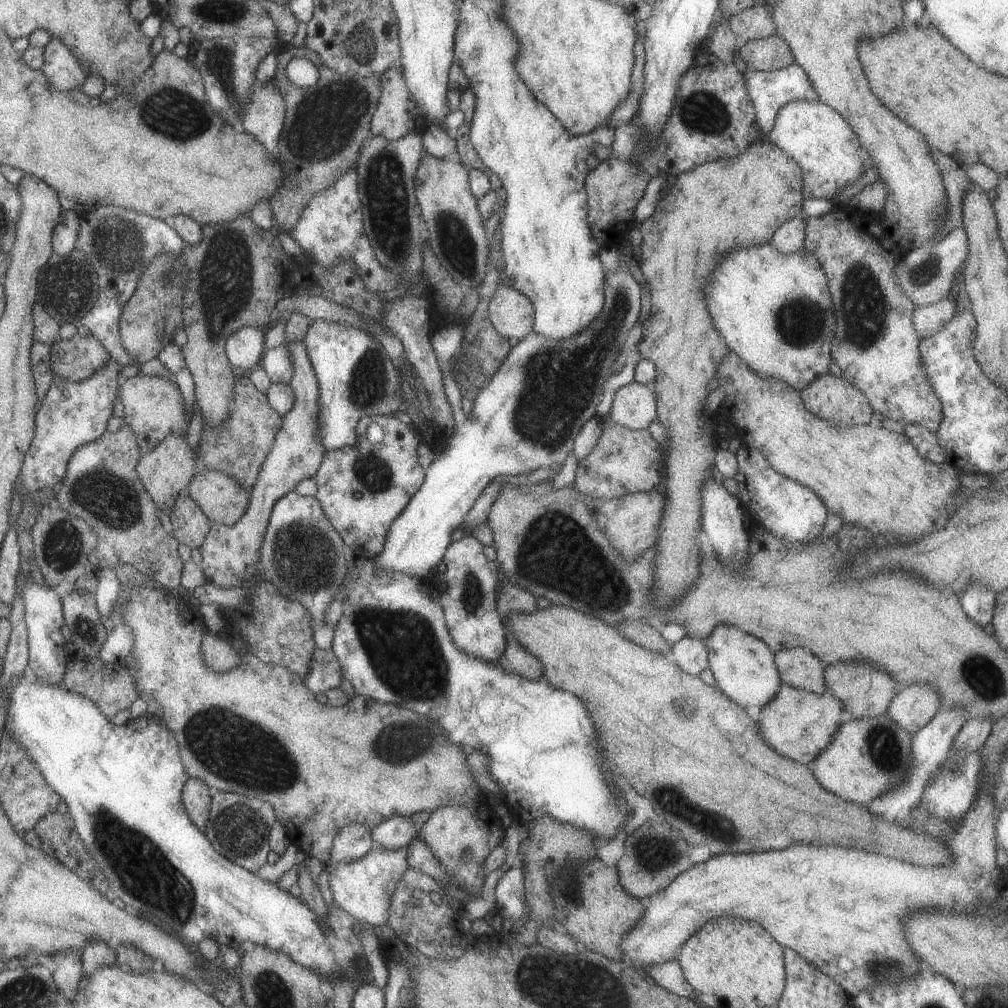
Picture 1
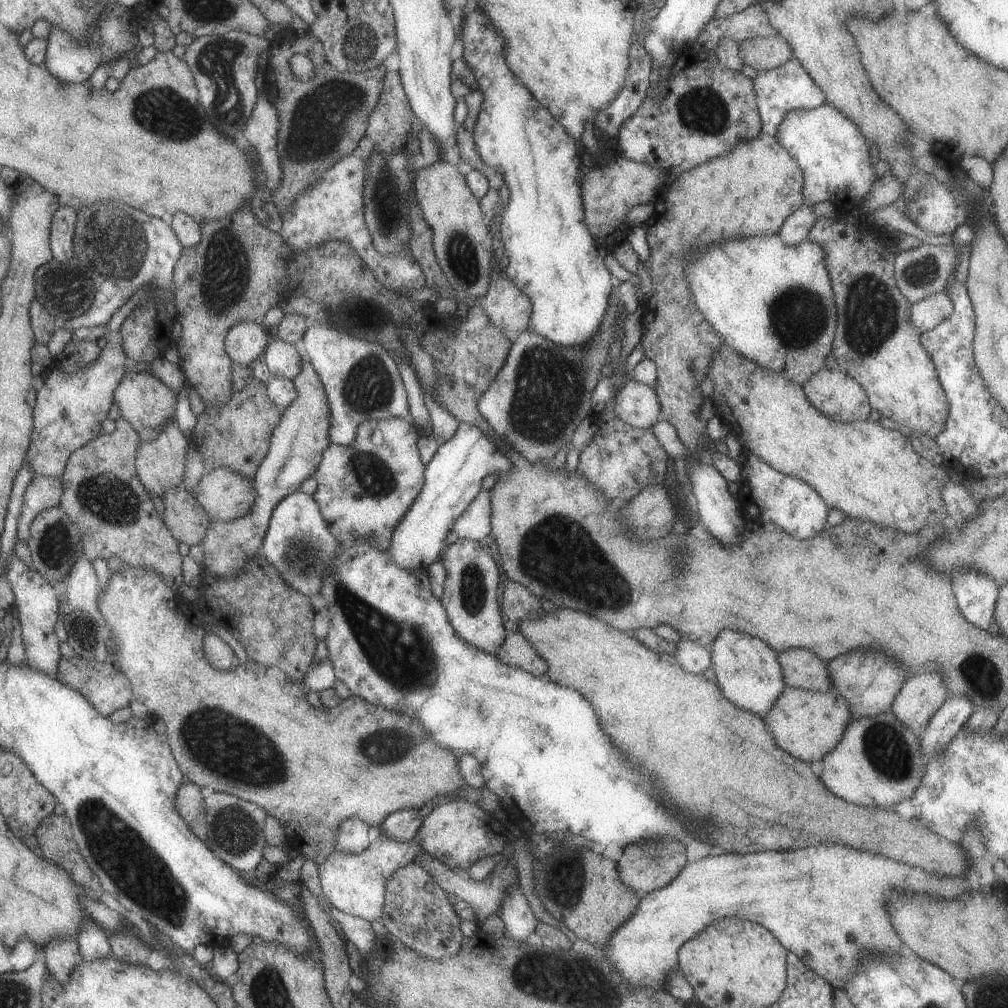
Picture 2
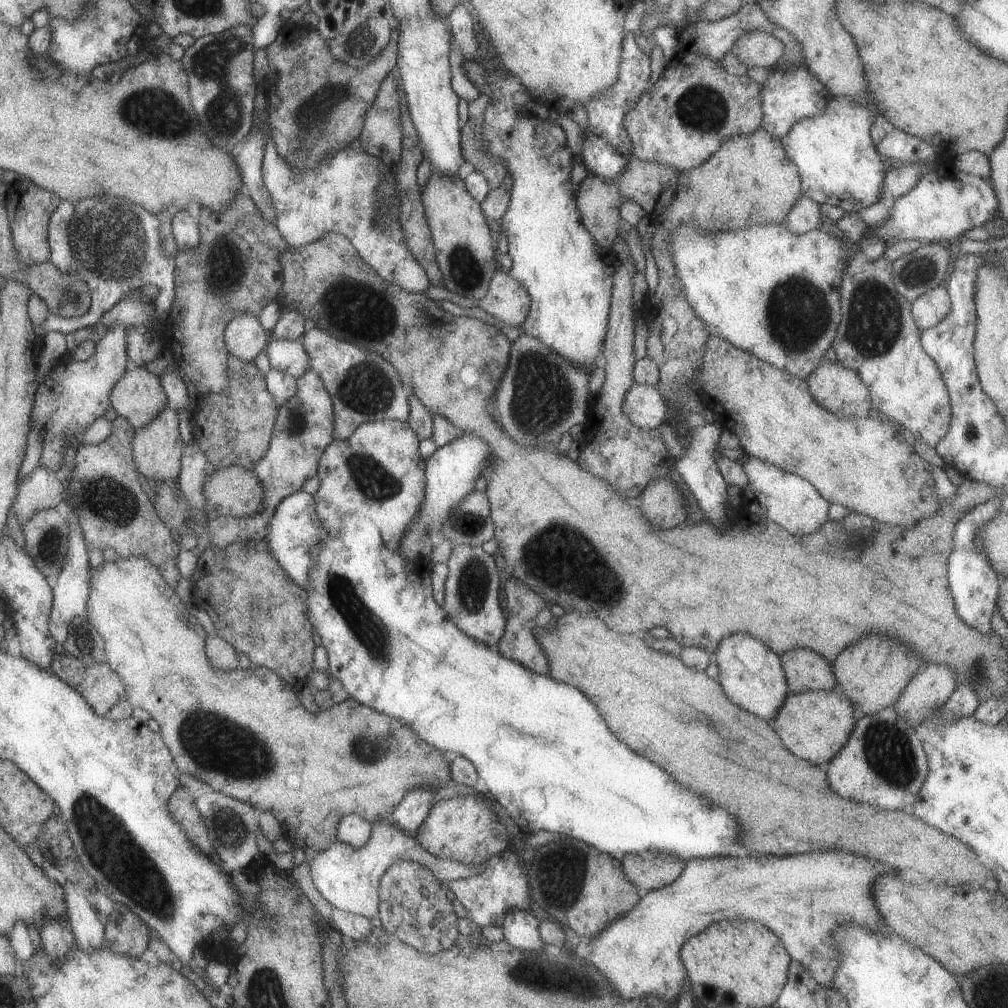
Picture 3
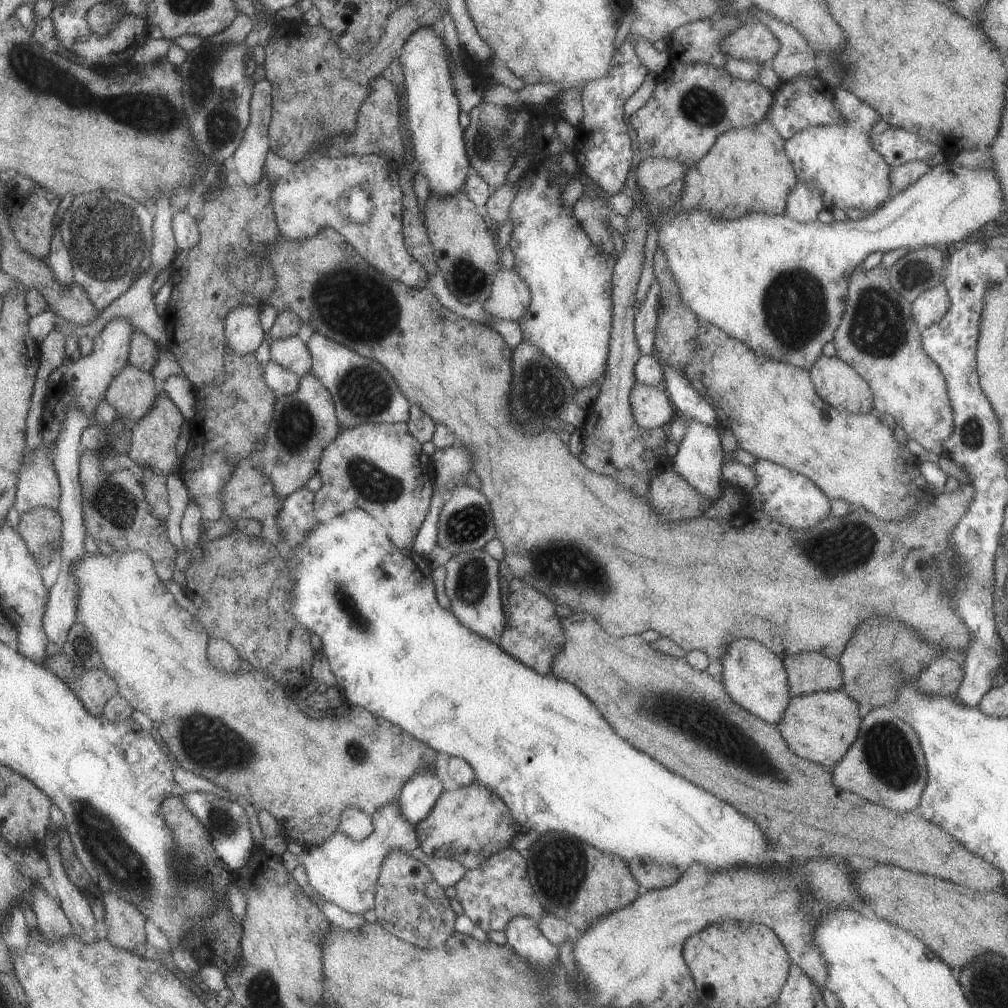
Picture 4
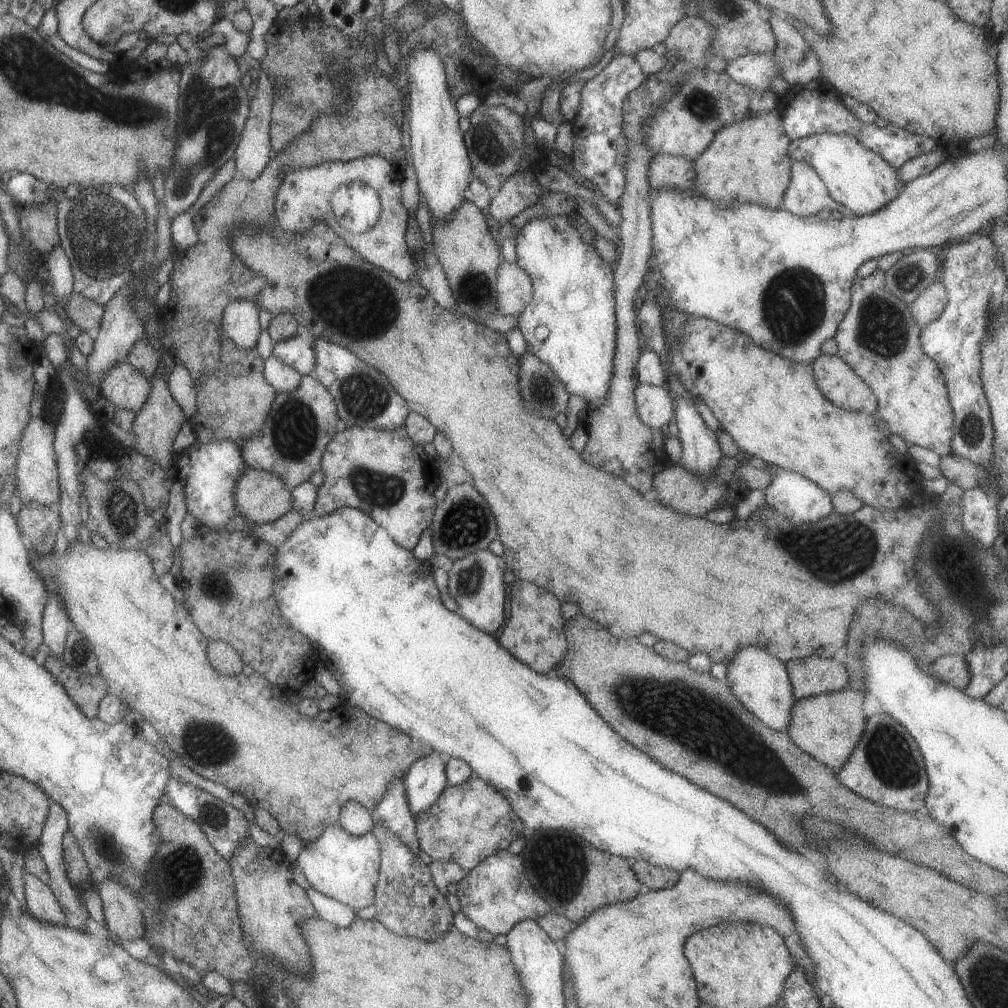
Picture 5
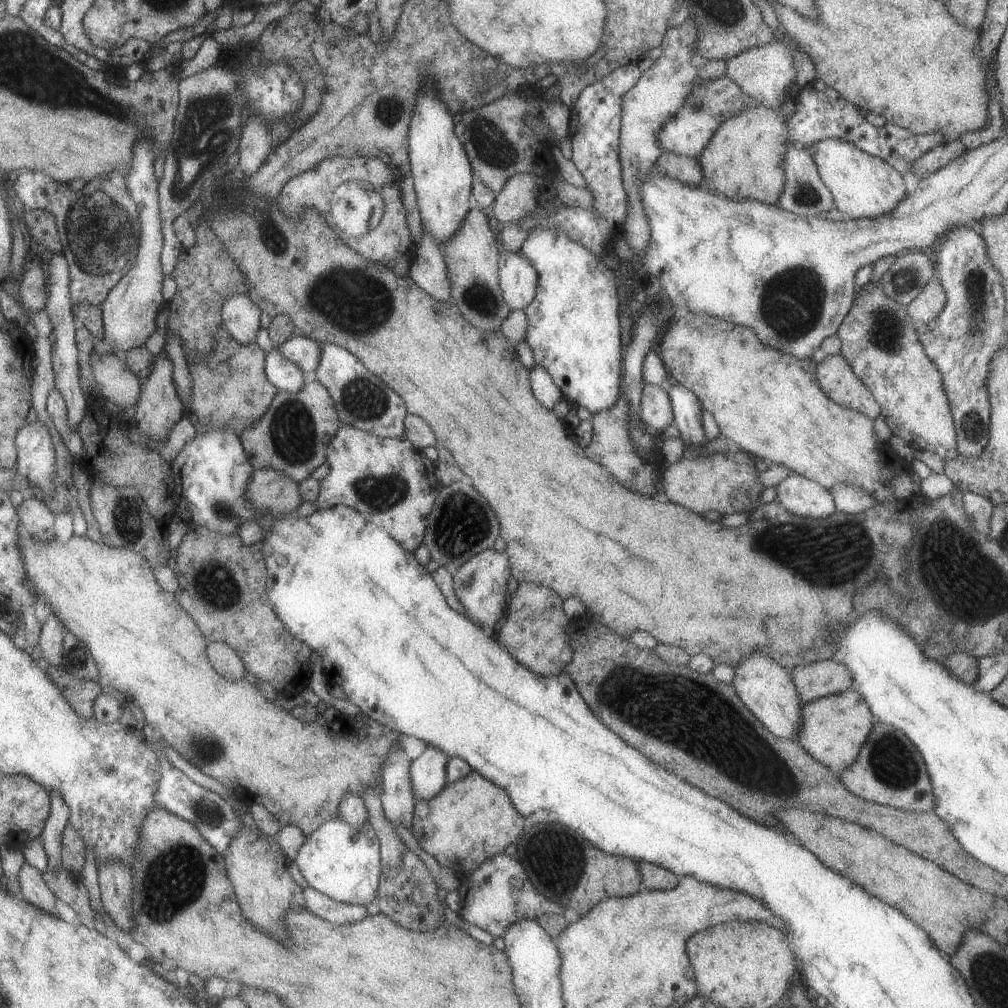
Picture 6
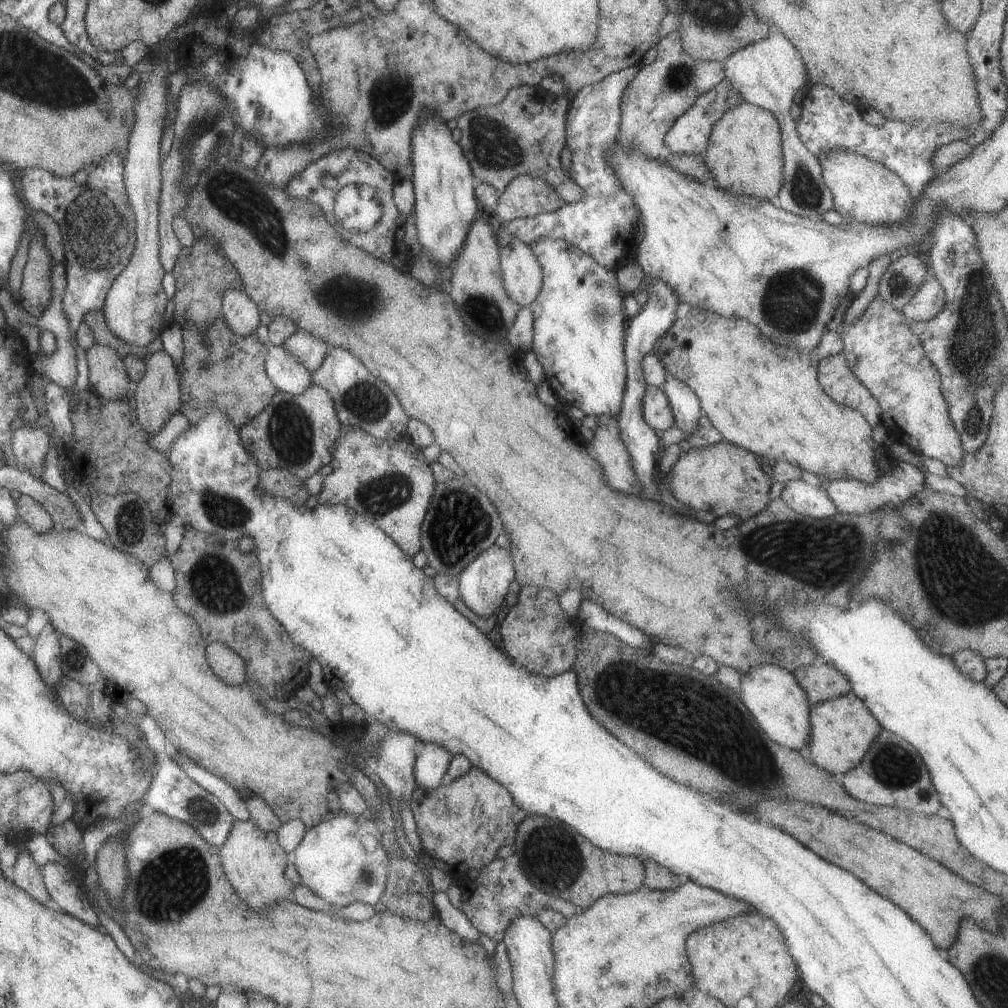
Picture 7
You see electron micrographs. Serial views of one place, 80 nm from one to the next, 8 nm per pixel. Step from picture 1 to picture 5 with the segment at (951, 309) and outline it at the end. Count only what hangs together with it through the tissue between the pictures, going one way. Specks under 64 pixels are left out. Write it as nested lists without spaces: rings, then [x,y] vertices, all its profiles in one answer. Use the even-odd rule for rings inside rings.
[[[937,280],[929,284],[913,302],[908,305],[909,312],[919,328],[936,320],[947,304],[943,284]]]

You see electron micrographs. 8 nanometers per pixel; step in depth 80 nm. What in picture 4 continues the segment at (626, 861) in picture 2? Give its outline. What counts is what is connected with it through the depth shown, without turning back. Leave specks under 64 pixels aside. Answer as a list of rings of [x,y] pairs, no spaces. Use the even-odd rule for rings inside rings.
[[[633,859],[626,863],[631,872],[631,876],[643,888],[649,890],[659,890],[667,888],[679,879],[681,871],[675,866],[661,866],[649,859]]]

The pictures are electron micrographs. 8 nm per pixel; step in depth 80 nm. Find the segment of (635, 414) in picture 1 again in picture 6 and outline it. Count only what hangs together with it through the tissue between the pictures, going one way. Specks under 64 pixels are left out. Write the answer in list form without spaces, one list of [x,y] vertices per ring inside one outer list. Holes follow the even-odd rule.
[[[644,383],[641,387],[638,418],[650,431],[657,434],[673,422],[669,397],[660,386]]]

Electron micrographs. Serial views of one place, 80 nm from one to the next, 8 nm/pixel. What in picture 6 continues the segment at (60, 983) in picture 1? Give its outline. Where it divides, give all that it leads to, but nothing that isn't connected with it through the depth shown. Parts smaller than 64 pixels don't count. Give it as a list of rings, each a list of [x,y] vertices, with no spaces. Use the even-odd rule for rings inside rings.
[[[25,861],[20,867],[17,878],[19,878],[20,893],[24,901],[48,915],[57,916],[56,898],[43,882],[42,873]]]

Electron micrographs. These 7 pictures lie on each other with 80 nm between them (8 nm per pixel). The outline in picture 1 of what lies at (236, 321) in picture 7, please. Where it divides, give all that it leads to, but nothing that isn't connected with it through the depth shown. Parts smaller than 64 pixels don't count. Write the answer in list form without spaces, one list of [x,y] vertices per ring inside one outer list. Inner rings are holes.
[[[241,327],[230,334],[224,349],[233,370],[247,374],[259,364],[265,350],[264,342],[264,334],[257,327]]]

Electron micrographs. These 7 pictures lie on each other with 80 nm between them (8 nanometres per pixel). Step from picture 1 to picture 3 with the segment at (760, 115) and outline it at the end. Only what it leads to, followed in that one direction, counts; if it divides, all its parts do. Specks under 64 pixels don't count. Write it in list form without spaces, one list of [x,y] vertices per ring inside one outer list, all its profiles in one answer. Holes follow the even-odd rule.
[[[789,59],[779,61],[768,69],[765,81],[760,85],[760,109],[762,110],[761,128],[771,136],[780,138],[786,135],[789,127],[800,118],[819,115],[828,101],[825,87],[805,65],[788,65]]]

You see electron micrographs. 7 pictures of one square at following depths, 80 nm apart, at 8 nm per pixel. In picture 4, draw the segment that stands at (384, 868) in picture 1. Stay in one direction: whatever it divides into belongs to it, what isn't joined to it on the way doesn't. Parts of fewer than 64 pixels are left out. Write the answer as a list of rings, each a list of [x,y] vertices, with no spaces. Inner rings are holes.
[[[399,800],[383,804],[379,810],[373,812],[371,818],[373,832],[367,838],[355,842],[349,836],[334,831],[321,844],[307,847],[302,855],[297,855],[297,865],[304,868],[309,886],[319,897],[349,913],[362,915],[366,910],[374,909],[375,886],[381,871],[381,862],[391,848],[407,852],[409,856],[421,860],[433,881],[443,890],[455,886],[464,878],[466,869],[455,860],[426,856],[420,850],[414,828],[399,812]]]

